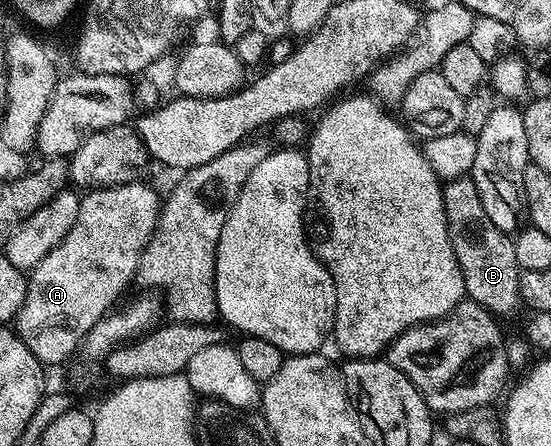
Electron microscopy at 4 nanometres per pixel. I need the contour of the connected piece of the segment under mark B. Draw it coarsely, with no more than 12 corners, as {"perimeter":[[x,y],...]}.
{"perimeter":[[470,177],[443,189],[465,296],[505,321],[522,307],[513,236]]}

